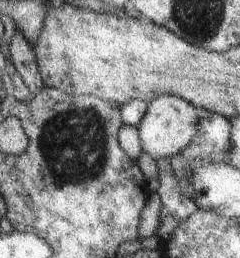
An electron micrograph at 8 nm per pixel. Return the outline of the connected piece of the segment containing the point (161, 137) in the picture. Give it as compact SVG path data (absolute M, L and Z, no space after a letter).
M164 95L164 97L158 97L156 101L152 101L144 119L136 127L140 145L142 145L142 153L150 155L154 161L176 157L176 153L180 153L188 145L192 135L196 133L198 113L200 113L200 109L196 109L196 107L188 105L184 99L178 99L172 95Z

